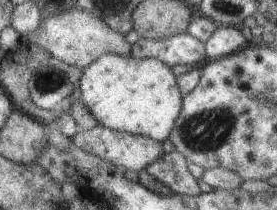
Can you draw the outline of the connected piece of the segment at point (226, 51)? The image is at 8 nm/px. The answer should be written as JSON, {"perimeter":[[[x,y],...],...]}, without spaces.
{"perimeter":[[[220,25],[205,43],[205,50],[208,60],[217,60],[240,51],[249,43],[250,41],[242,34],[241,28]]]}

